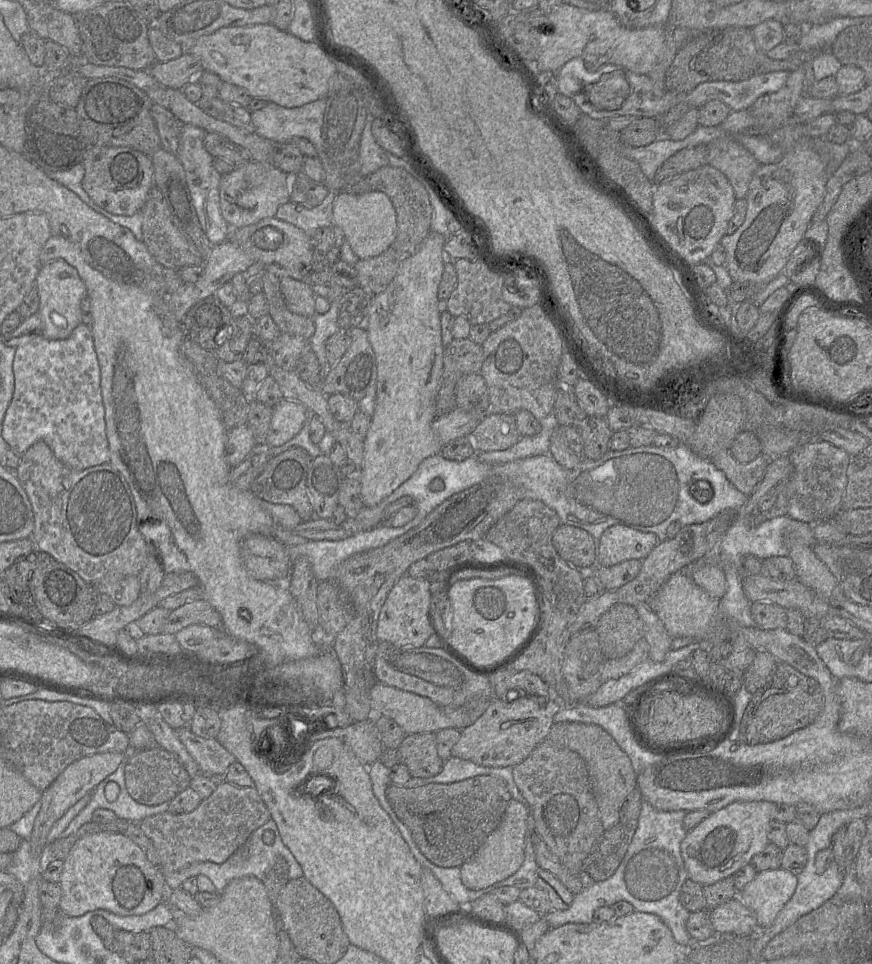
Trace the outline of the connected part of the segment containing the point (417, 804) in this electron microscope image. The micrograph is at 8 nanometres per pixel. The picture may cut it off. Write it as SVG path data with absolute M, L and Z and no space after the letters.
M488 774L414 788L390 783L386 796L422 854L443 868L460 867L477 852L500 823L512 798L506 782L498 776Z

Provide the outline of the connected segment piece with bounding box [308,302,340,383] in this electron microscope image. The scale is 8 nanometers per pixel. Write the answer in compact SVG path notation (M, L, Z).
M332 302L330 309L326 313L316 313L312 317L315 332L308 340L308 348L315 353L318 359L321 369L322 383L328 368L330 368L327 362L325 343L330 336L340 330L338 324L339 310L340 302Z

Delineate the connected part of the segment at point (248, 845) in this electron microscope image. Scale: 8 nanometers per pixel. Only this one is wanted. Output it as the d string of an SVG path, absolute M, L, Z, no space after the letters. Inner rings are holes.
M270 819L263 826L255 830L245 844L239 847L224 863L197 862L177 871L164 873L165 881L166 884L174 890L181 888L182 883L189 877L205 875L214 884L216 892L222 892L224 888L236 878L254 876L263 881L266 874L276 863L277 858L283 858L287 862L289 866L288 871L290 880L304 877L304 872L300 864L297 862L291 851L284 845L276 823ZM266 831L272 831L274 833L274 841L270 845L265 844L263 841L263 836Z

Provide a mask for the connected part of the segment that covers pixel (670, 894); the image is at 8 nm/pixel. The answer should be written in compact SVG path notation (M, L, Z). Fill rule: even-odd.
M643 801L641 811L640 811L640 815L639 815L639 819L638 819L637 829L636 829L635 834L632 838L632 841L631 841L631 843L627 849L627 852L626 852L622 862L621 862L621 864L619 865L619 867L615 871L615 873L611 877L609 877L608 879L606 879L604 881L599 881L599 882L595 882L595 883L588 883L580 893L578 893L574 896L573 902L568 909L566 909L566 910L552 909L546 915L542 916L542 918L551 927L558 927L558 926L561 926L561 925L564 925L567 923L591 923L591 922L593 922L593 914L599 907L612 906L614 903L616 903L620 900L625 900L625 901L628 901L629 903L631 903L633 905L634 909L637 911L645 912L645 913L652 913L652 914L659 916L663 920L663 922L670 928L675 940L680 945L682 945L684 948L690 948L691 946L693 946L693 942L697 942L697 941L691 938L691 936L688 933L687 928L686 928L686 922L687 922L687 919L689 917L690 912L681 904L681 901L680 901L680 891L681 891L682 885L688 879L688 873L687 873L687 870L685 868L685 864L684 864L684 861L683 861L683 858L681 855L681 842L683 841L683 839L685 838L685 836L687 834L687 831L683 825L683 820L684 820L684 817L686 816L687 812L688 811L684 811L684 810L659 811L659 810L655 809L647 801Z

